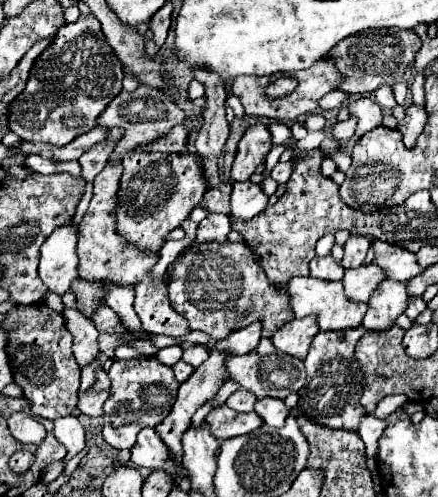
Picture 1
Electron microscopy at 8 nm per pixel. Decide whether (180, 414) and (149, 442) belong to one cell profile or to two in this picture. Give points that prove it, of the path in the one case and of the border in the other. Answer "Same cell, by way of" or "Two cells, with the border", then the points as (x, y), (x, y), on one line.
Two cells, with the border (155, 428), (155, 431), (157, 431), (158, 436), (165, 442), (165, 445), (167, 445), (169, 451), (172, 454), (172, 457), (177, 462), (181, 462)

